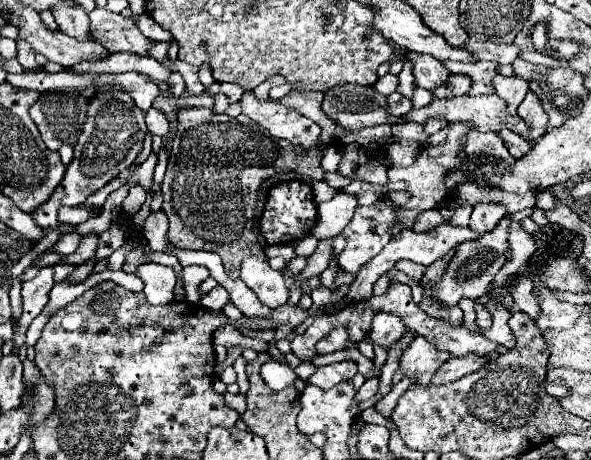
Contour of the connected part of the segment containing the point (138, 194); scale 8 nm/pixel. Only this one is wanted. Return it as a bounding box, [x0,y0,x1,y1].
[122,185,147,215]

